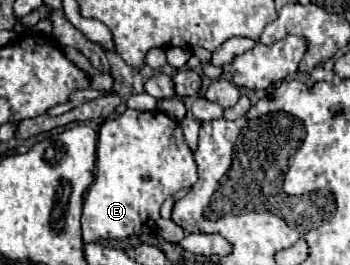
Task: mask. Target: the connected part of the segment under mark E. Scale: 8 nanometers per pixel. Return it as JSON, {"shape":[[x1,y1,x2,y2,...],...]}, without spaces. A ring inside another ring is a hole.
{"shape":[[126,109,116,119,104,121,98,131,96,145,96,179,86,191,82,209,82,237,84,241,124,239,128,235,152,233,160,219,160,207,166,199,198,181,192,149,188,147,182,127,162,111,134,111]]}

